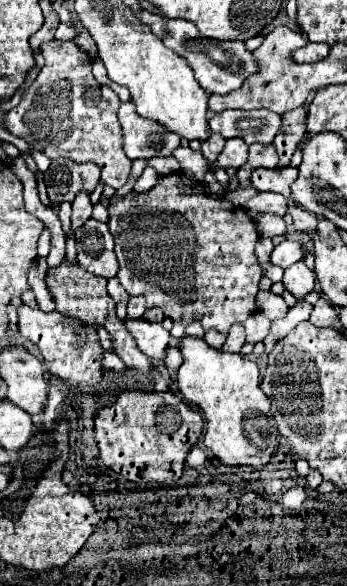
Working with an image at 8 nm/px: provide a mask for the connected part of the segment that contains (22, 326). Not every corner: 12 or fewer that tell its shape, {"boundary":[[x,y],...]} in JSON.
{"boundary":[[21,304],[19,332],[51,374],[93,386],[103,348],[59,312]]}

